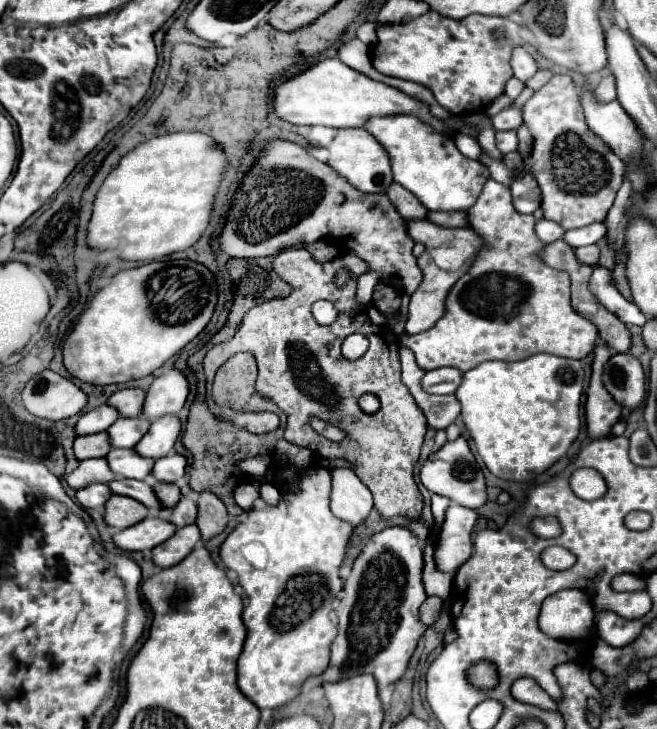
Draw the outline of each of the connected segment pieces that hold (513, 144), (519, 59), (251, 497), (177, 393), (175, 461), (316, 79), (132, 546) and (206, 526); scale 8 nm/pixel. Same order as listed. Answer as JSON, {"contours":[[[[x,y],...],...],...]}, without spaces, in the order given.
{"contours":[[[[516,130],[496,132],[496,146],[498,146],[498,150],[500,150],[500,152],[516,152],[516,148],[518,148]]],[[[518,46],[518,48],[512,50],[510,64],[512,64],[514,76],[516,76],[518,80],[522,80],[522,82],[526,82],[526,80],[528,80],[530,76],[534,76],[534,72],[538,70],[534,58],[532,58],[532,56],[522,48],[522,46]]],[[[242,482],[234,490],[234,500],[242,510],[250,510],[254,502],[260,498],[260,482]]],[[[170,368],[158,376],[146,390],[142,414],[150,420],[166,414],[178,414],[188,398],[188,382],[182,372]]],[[[172,454],[166,456],[162,460],[158,460],[152,468],[152,476],[158,482],[166,482],[166,484],[174,484],[178,482],[186,472],[186,458],[180,454]]],[[[326,58],[314,64],[312,68],[280,82],[272,92],[272,108],[274,114],[290,124],[296,126],[330,126],[330,128],[358,128],[364,126],[364,122],[370,116],[390,116],[394,112],[414,112],[430,124],[432,128],[438,128],[438,132],[448,134],[442,120],[436,120],[430,116],[428,106],[406,96],[404,92],[390,88],[382,82],[374,82],[368,76],[348,68],[338,58]]],[[[146,518],[136,526],[130,526],[126,530],[114,532],[112,540],[120,550],[126,552],[142,552],[142,550],[152,550],[158,544],[166,542],[172,534],[176,532],[174,524],[162,520],[162,518]]],[[[200,492],[198,494],[198,520],[196,526],[200,528],[202,540],[210,540],[212,536],[220,534],[228,524],[226,506],[220,502],[220,498],[212,492]]]]}

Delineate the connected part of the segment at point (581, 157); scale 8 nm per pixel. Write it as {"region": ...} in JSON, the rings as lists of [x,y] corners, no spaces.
{"region":[[[568,74],[552,76],[548,84],[544,84],[540,90],[532,94],[532,98],[522,108],[524,122],[528,124],[534,146],[530,156],[524,160],[524,170],[538,182],[542,192],[542,214],[546,220],[554,220],[562,228],[582,228],[594,222],[604,222],[608,210],[614,204],[616,192],[622,186],[624,180],[624,162],[598,138],[594,132],[586,128],[582,106],[578,104],[578,92],[576,84]]]}

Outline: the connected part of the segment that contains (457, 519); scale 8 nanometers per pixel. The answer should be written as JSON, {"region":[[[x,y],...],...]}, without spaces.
{"region":[[[450,504],[438,534],[438,542],[434,546],[434,560],[440,572],[456,574],[458,568],[470,558],[472,554],[470,534],[476,518],[478,516],[474,510],[468,510],[460,504]]]}

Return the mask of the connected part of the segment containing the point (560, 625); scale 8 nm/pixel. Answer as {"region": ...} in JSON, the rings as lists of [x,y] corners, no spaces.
{"region":[[[570,588],[544,600],[538,624],[540,630],[550,637],[572,642],[593,637],[593,620],[594,612],[588,602],[588,594]]]}

